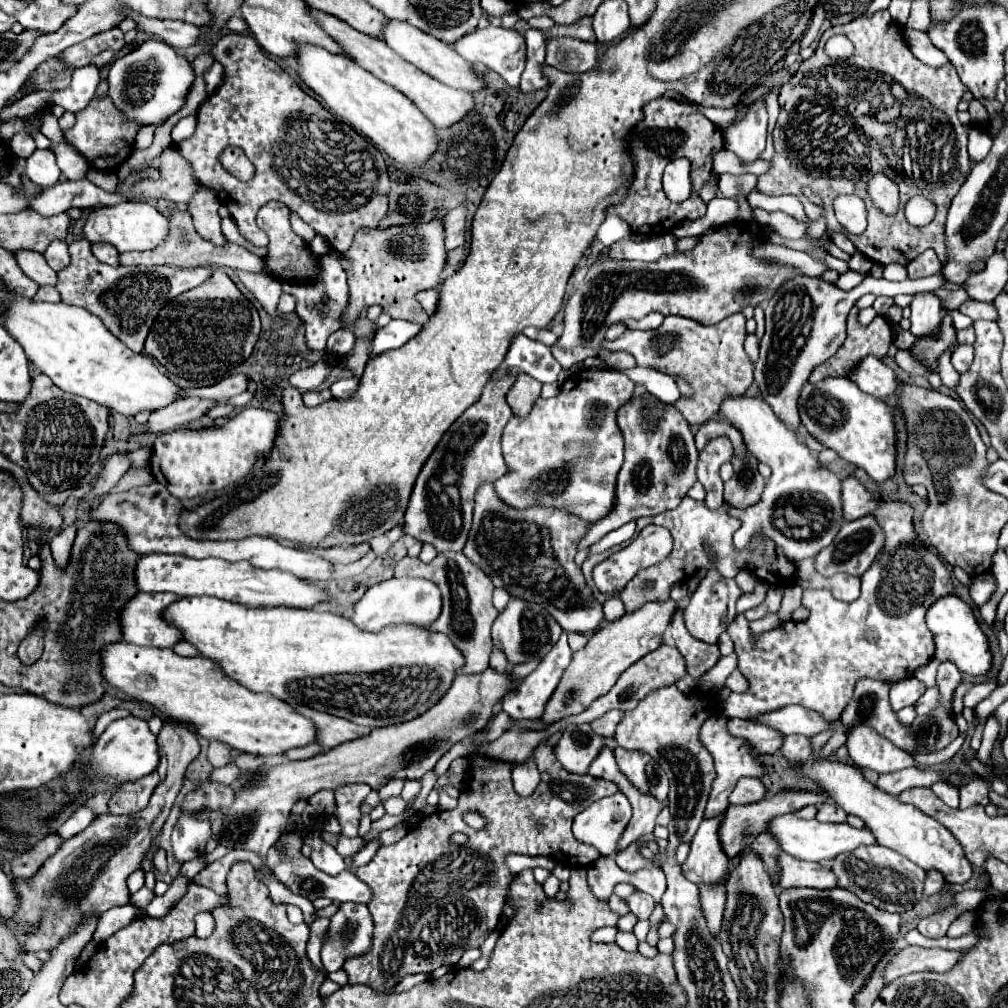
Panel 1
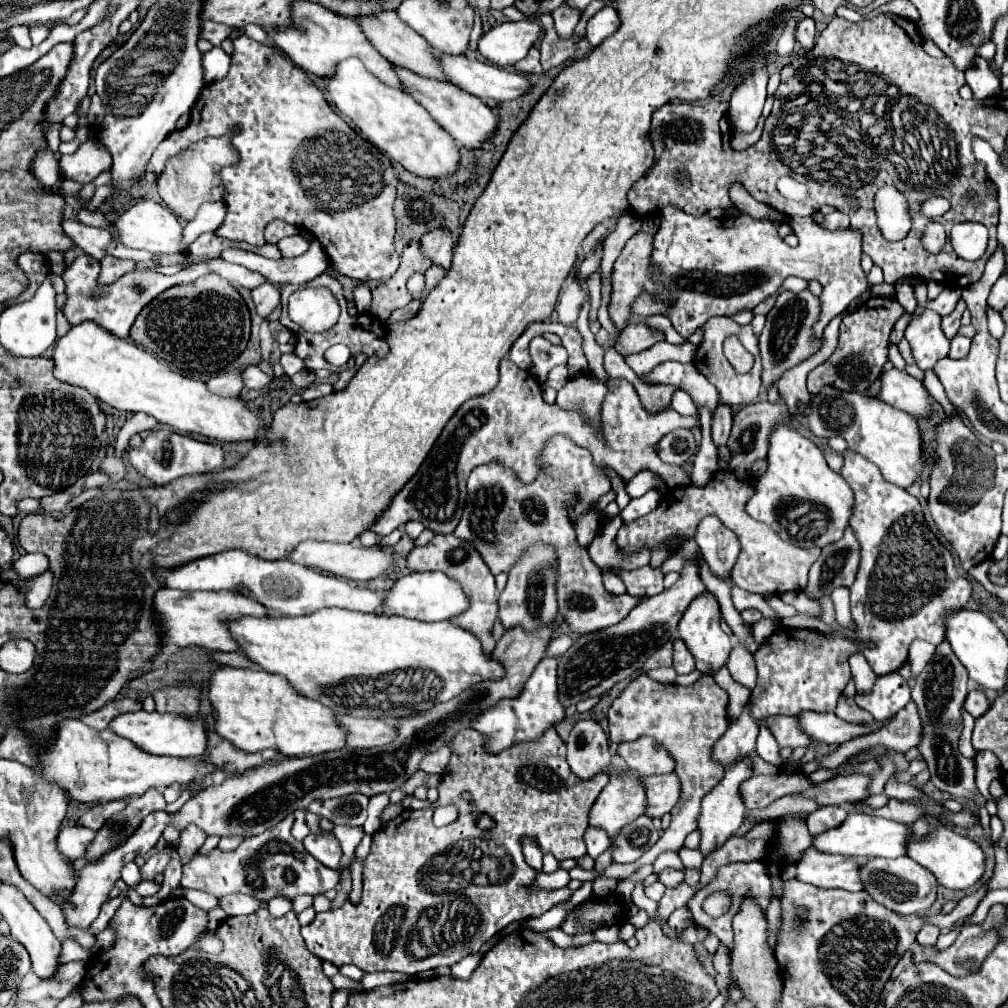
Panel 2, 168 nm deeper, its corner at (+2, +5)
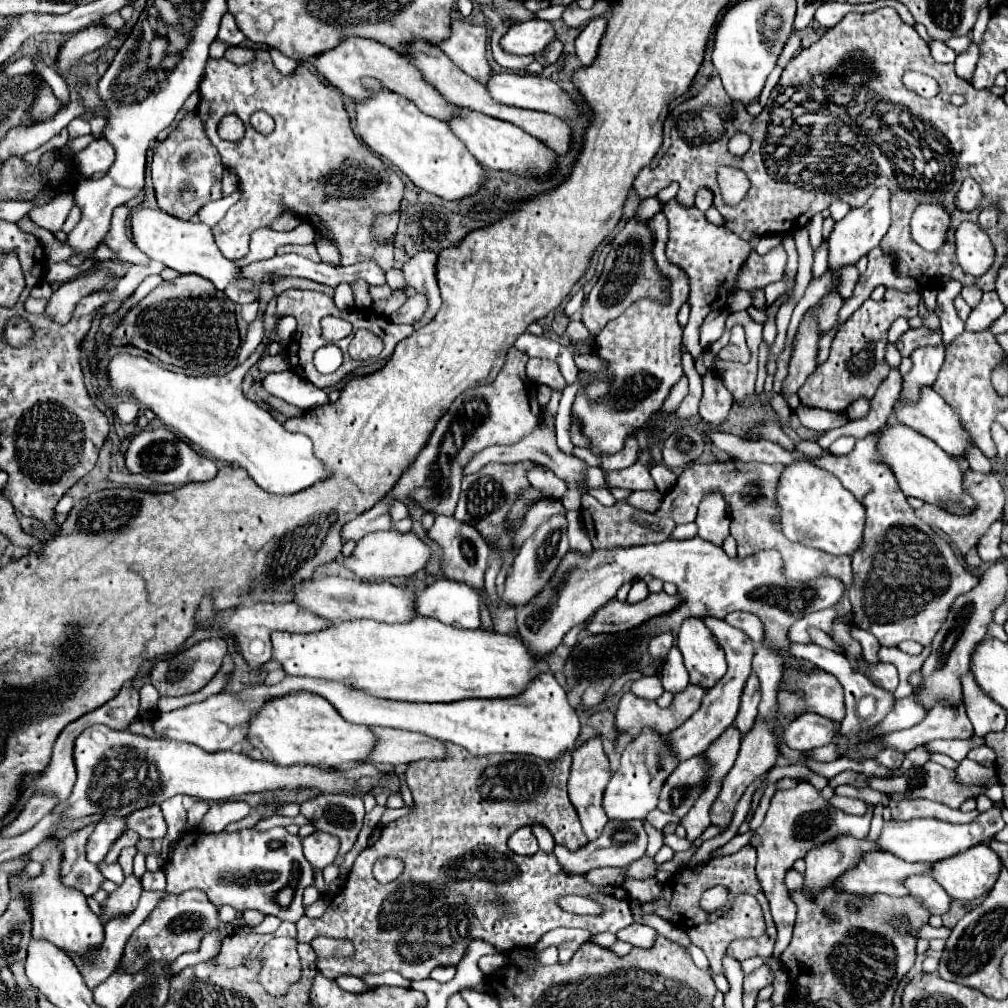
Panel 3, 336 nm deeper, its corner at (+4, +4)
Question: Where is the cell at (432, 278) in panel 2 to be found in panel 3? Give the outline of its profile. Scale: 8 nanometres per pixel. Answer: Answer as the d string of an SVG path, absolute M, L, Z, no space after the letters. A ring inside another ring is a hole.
M415 294L413 298L409 298L409 300L407 300L393 316L389 316L389 318L391 318L391 322L395 322L395 324L411 324L411 322L415 322L417 318L423 316L425 308L427 308L427 298L425 298L423 294Z

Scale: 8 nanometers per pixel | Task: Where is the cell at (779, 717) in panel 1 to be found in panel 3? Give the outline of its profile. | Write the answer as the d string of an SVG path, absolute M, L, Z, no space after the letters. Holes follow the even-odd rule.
M907 696L901 700L895 700L895 706L885 716L885 720L879 724L881 732L895 732L903 728L911 728L919 724L927 716L927 710L915 696Z

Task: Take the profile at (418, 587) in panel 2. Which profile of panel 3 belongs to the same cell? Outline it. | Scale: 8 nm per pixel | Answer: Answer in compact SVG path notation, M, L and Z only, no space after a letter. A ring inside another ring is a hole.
M437 580L427 586L417 596L417 612L447 626L465 630L481 628L481 598L463 582Z

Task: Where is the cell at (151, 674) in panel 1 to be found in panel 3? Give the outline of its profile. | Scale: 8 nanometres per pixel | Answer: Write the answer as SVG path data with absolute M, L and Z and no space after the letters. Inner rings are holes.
M295 692L267 702L261 712L251 718L247 740L261 750L267 762L277 766L291 766L301 762L337 768L365 762L377 742L371 728L339 718L339 712L325 698L311 692Z

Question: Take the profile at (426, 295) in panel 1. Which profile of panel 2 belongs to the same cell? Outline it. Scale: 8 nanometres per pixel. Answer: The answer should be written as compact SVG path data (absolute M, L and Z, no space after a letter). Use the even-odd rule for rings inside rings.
M421 273L413 275L413 277L407 281L407 289L409 289L409 293L411 293L415 299L421 297L421 295L425 295L425 277L423 277Z

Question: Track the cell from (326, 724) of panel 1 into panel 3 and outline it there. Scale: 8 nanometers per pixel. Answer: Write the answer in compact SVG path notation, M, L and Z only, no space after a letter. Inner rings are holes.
M373 728L373 732L379 742L369 758L375 764L403 766L415 760L447 758L445 744L425 734L395 728Z

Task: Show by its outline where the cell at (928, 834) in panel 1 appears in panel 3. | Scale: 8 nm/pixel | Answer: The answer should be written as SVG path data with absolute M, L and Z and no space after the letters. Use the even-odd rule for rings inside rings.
M981 844L981 846L969 848L963 854L957 854L953 858L933 864L933 878L947 890L947 894L953 900L975 900L979 896L989 894L989 890L995 886L999 878L1001 868L1003 864L1001 864L999 854L995 854L987 844Z

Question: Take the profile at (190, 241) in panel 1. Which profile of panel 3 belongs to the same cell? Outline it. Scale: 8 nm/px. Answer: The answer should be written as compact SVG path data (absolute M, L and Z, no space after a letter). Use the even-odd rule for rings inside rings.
M101 270L101 272L85 274L85 276L79 276L79 278L71 280L71 282L61 284L53 292L53 296L49 298L49 304L45 308L45 316L49 316L57 324L67 324L73 316L73 310L75 310L77 302L83 296L105 288L105 284L109 280L111 280L111 274L107 270Z

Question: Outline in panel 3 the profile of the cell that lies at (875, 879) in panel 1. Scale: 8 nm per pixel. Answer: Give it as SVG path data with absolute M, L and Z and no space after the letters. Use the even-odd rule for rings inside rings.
M929 874L925 876L911 876L907 882L909 894L917 896L923 900L923 906L931 912L931 914L945 914L951 908L951 896L943 890L943 886Z

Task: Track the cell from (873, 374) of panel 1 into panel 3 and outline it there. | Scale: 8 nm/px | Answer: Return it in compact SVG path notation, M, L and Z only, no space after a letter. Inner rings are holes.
M925 388L923 394L921 394L921 400L917 404L911 404L911 406L897 406L895 408L895 418L913 428L915 432L931 438L937 446L941 446L949 456L953 458L967 458L969 454L969 448L975 446L971 434L967 434L965 426L961 426L961 418L959 414L955 414L955 410L933 390L933 388Z

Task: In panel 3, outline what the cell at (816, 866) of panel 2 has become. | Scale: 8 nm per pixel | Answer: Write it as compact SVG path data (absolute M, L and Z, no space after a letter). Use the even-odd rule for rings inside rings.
M889 852L865 854L861 862L837 880L849 894L887 894L907 896L905 880L917 874L929 874L931 864L909 864Z

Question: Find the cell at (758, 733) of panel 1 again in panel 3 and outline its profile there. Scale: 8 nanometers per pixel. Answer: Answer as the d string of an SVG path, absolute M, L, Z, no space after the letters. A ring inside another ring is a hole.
M805 712L787 726L787 730L783 732L783 738L789 748L805 752L833 742L835 730L837 730L837 724L831 722L829 718L823 718L813 712Z

